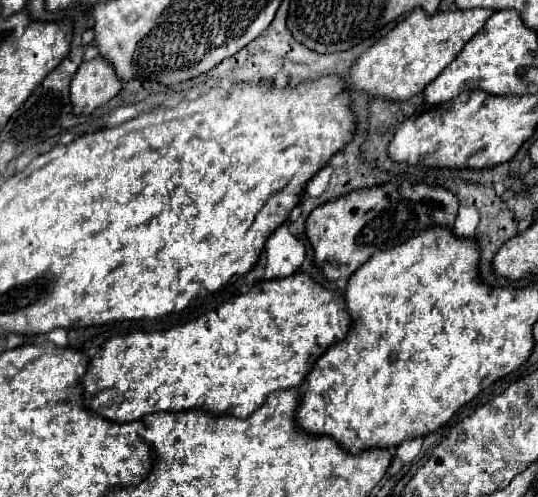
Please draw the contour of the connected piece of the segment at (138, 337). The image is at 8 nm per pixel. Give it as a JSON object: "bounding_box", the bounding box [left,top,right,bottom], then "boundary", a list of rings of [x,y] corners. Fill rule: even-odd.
{"bounding_box":[80,274,350,422],"boundary":[[[292,274],[280,280],[262,280],[258,282],[248,294],[240,294],[228,302],[224,302],[222,306],[218,306],[212,312],[206,312],[204,316],[190,320],[182,326],[174,326],[170,330],[162,330],[162,332],[134,332],[128,336],[112,336],[104,342],[104,346],[98,350],[98,354],[90,360],[86,374],[80,378],[80,384],[84,388],[84,404],[88,410],[92,410],[94,414],[98,412],[98,416],[104,416],[106,420],[112,422],[132,422],[132,420],[140,420],[146,414],[156,414],[156,412],[186,412],[186,410],[206,410],[210,416],[234,416],[234,418],[246,418],[250,416],[256,408],[260,408],[266,400],[266,396],[270,392],[276,390],[288,390],[288,388],[296,388],[304,382],[306,374],[310,372],[310,368],[314,366],[314,362],[336,342],[340,342],[346,332],[350,328],[350,316],[344,308],[344,298],[340,298],[338,294],[332,294],[330,290],[322,288],[320,284],[316,284],[312,278],[308,278],[306,274]]]}

